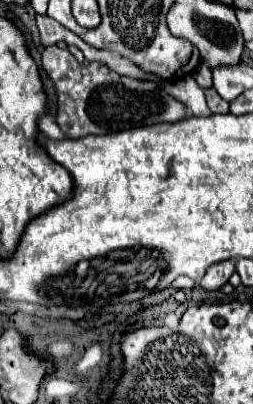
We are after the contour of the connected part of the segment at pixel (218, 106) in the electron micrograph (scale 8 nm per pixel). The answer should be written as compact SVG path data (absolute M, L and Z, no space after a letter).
M208 90L206 92L206 100L208 100L208 108L212 110L212 112L218 112L218 114L228 114L228 108L230 108L230 104L224 100L224 98L220 98L220 94L216 94L216 90Z

